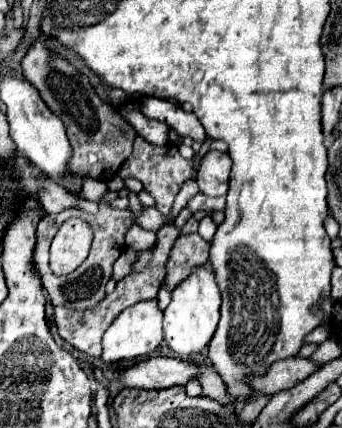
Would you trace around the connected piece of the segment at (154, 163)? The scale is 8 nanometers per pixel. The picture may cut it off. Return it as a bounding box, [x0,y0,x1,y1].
[119,138,195,214]

